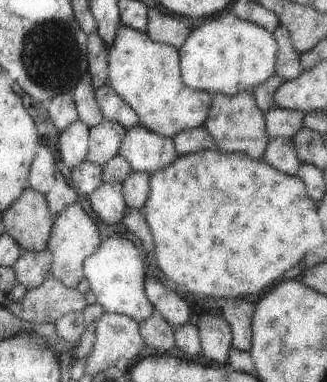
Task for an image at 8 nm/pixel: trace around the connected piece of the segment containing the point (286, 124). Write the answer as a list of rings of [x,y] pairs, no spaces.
[[[275,105],[266,112],[267,134],[271,138],[292,139],[304,127],[304,114],[302,110],[282,109]]]

